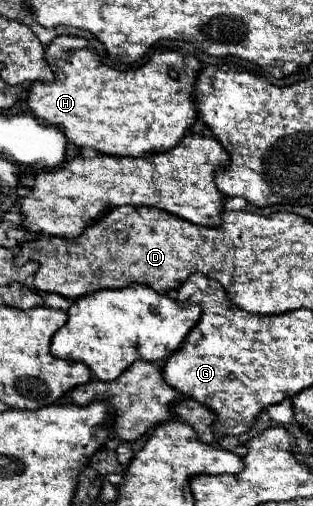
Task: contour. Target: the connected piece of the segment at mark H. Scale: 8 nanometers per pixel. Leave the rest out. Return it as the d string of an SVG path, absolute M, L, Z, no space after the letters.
M63 35L53 39L47 49L55 49L55 81L53 85L31 85L27 93L27 105L35 117L63 129L67 139L77 147L91 147L103 155L147 157L173 149L183 139L185 131L195 123L197 113L193 107L191 91L201 63L193 55L161 48L149 57L145 65L129 71L119 71L103 65L89 41L83 37Z

